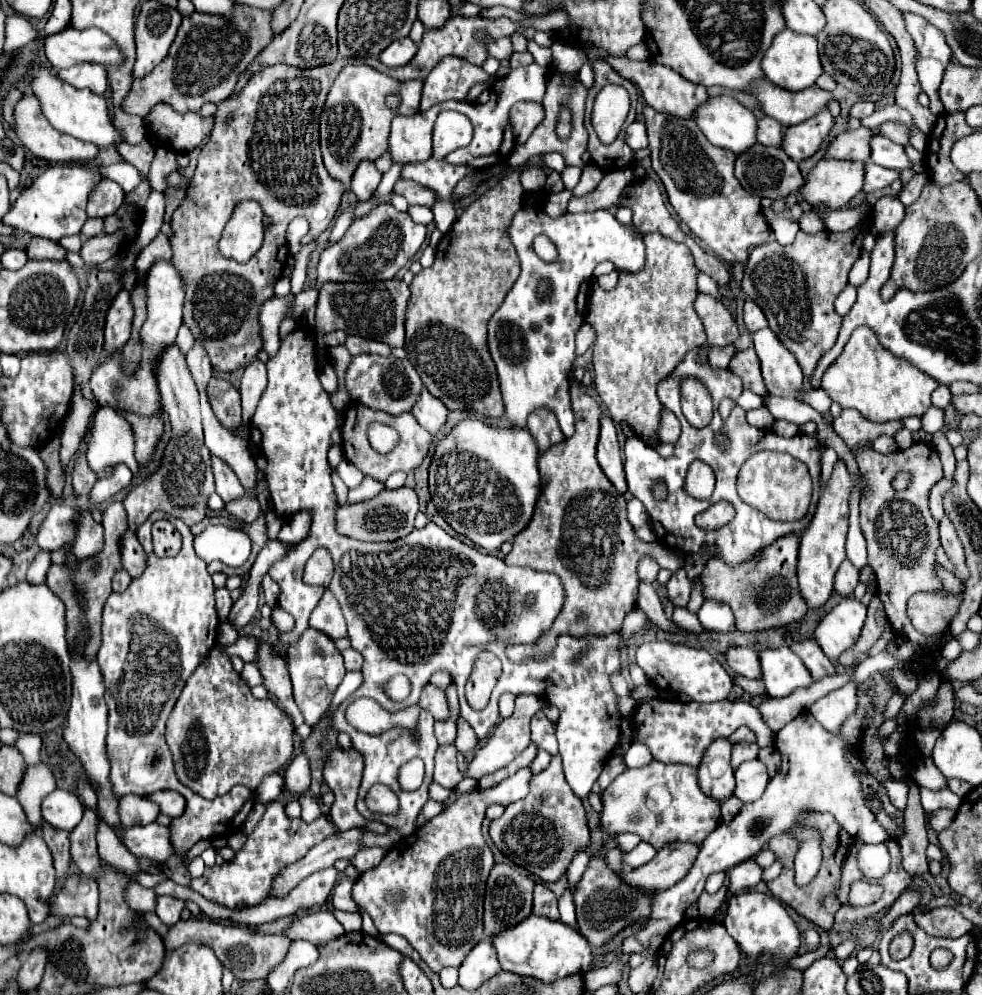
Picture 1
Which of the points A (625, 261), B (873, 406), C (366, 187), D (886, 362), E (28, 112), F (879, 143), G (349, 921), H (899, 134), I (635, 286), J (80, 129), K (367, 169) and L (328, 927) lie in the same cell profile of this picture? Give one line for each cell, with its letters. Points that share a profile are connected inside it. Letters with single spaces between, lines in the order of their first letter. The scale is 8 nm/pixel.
A
B D
C K
E
F
G
H
I
J
L

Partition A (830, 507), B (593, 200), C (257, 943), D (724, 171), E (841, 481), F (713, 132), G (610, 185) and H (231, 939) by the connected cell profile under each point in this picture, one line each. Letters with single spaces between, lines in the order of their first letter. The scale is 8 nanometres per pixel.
A E
B G
C H
D
F

